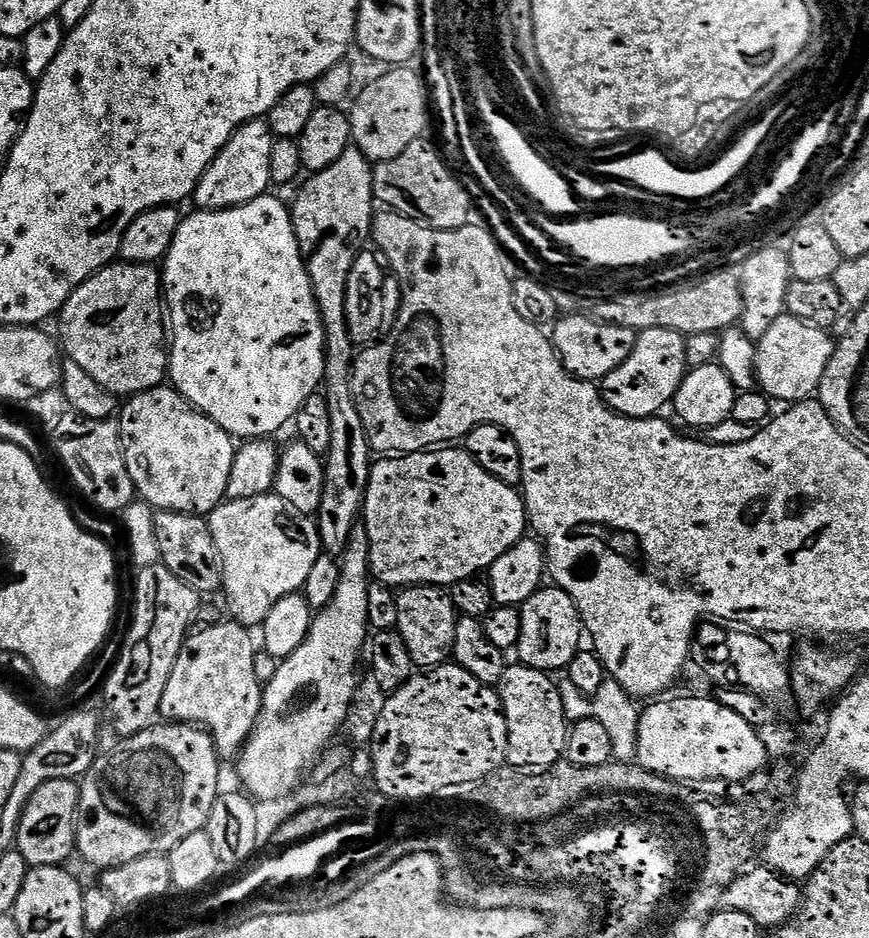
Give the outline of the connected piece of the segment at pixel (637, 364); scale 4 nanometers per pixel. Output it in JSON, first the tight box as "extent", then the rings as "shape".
{"extent":[602,330,689,420],"shape":[[[646,330],[639,333],[636,338],[636,345],[630,354],[630,358],[626,358],[626,362],[622,362],[622,366],[618,366],[618,370],[614,370],[602,382],[602,395],[604,403],[617,412],[619,416],[629,416],[635,420],[647,420],[655,417],[664,407],[671,405],[676,399],[676,392],[680,389],[680,383],[684,381],[686,373],[689,371],[686,362],[686,338],[681,332],[674,330]]]}

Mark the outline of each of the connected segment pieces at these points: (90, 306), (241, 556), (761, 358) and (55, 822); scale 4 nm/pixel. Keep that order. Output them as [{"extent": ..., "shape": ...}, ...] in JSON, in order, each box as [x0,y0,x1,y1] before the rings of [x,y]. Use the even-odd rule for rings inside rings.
[{"extent":[58,262,170,398],"shape":[[[113,262],[107,268],[100,269],[85,284],[73,290],[72,297],[64,303],[64,307],[58,313],[59,320],[61,336],[59,339],[62,341],[62,348],[67,359],[69,356],[72,359],[69,361],[75,367],[81,368],[86,374],[90,374],[90,378],[94,378],[94,382],[98,382],[98,386],[102,386],[105,392],[111,392],[117,398],[131,398],[140,392],[149,392],[152,388],[159,388],[165,383],[170,372],[170,348],[166,343],[166,308],[162,303],[162,276],[153,265]]]},{"extent":[206,494,322,630],"shape":[[[275,494],[222,503],[208,513],[206,519],[220,555],[220,566],[224,569],[222,592],[228,595],[231,619],[249,630],[255,629],[255,624],[256,627],[263,625],[266,614],[274,610],[279,600],[303,589],[306,578],[310,578],[310,570],[314,570],[314,562],[318,562],[322,554],[315,519],[297,515]]]},{"extent":[755,314,834,402],"shape":[[[787,314],[779,316],[774,326],[770,326],[770,330],[766,330],[764,337],[756,344],[755,383],[759,391],[773,401],[799,402],[809,399],[819,389],[822,374],[834,351],[834,340],[828,336],[831,335],[825,329],[817,328],[815,324],[808,324],[805,320]]]},{"extent":[15,780,80,868],"shape":[[[51,780],[42,786],[28,800],[21,816],[15,851],[26,858],[34,868],[60,866],[71,852],[77,851],[76,826],[80,815],[80,784],[76,780]]]}]

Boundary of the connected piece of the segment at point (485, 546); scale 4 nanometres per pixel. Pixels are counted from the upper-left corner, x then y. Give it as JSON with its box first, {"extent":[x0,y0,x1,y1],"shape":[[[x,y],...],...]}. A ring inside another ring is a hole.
{"extent":[362,446,526,590],"shape":[[[441,446],[427,452],[410,452],[397,455],[395,458],[380,458],[373,463],[372,473],[368,479],[368,489],[364,499],[362,523],[366,526],[370,538],[370,554],[372,555],[371,575],[379,583],[388,585],[393,590],[399,590],[413,584],[434,584],[437,586],[451,586],[479,577],[485,570],[491,568],[492,563],[506,550],[510,550],[519,540],[525,539],[524,524],[526,528],[526,509],[524,497],[513,485],[502,482],[490,474],[467,450],[460,446]]]}

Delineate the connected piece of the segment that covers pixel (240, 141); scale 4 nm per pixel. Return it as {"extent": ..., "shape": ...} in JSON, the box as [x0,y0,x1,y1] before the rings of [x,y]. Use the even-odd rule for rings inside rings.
{"extent":[194,119,277,212],"shape":[[[267,119],[247,120],[241,128],[236,129],[236,133],[228,139],[224,149],[214,158],[214,162],[210,162],[210,166],[202,174],[194,193],[195,207],[205,212],[222,212],[227,208],[237,208],[243,204],[249,204],[265,195],[273,187],[270,156],[274,154],[276,141],[277,137],[273,136]]]}

